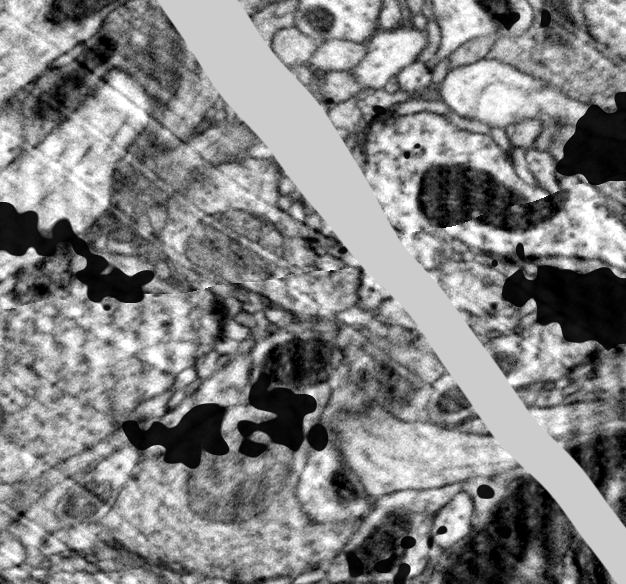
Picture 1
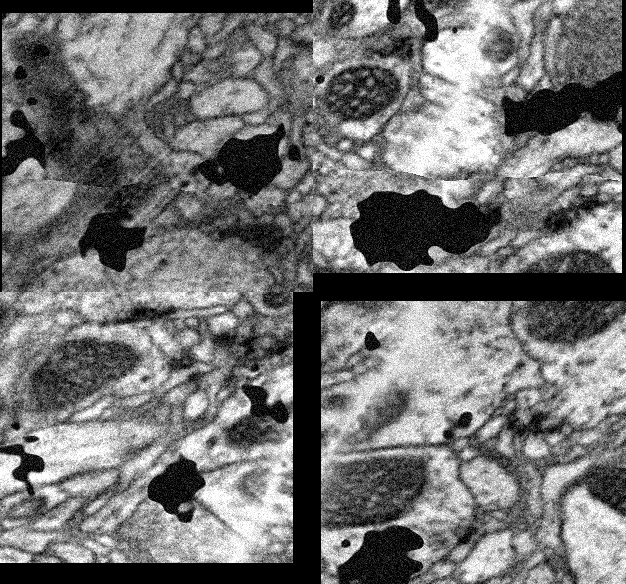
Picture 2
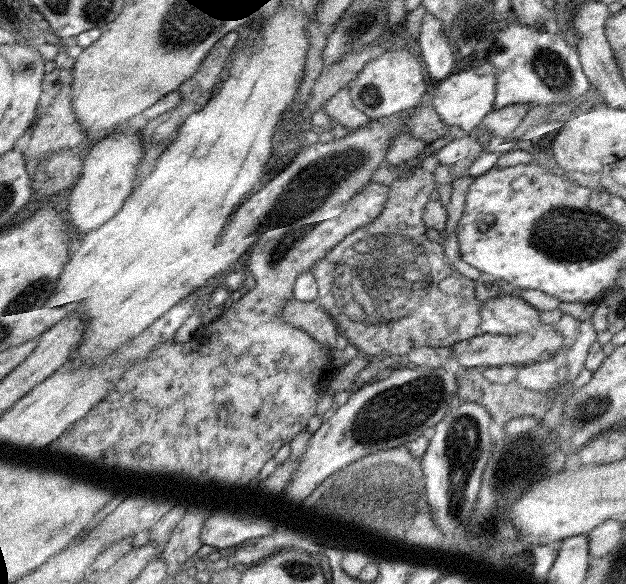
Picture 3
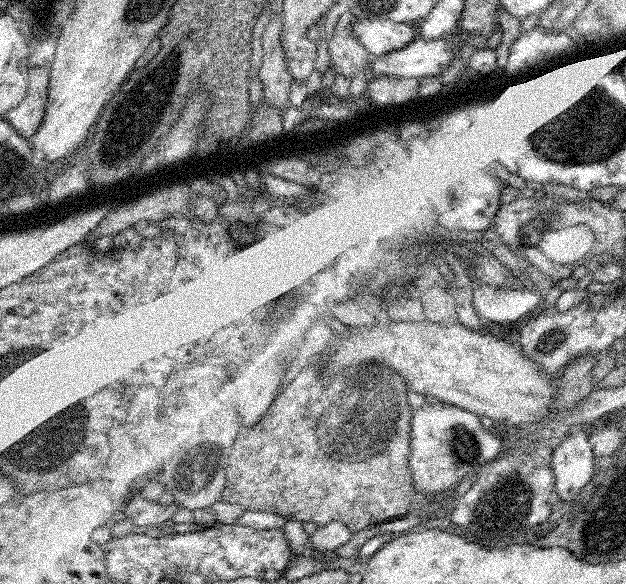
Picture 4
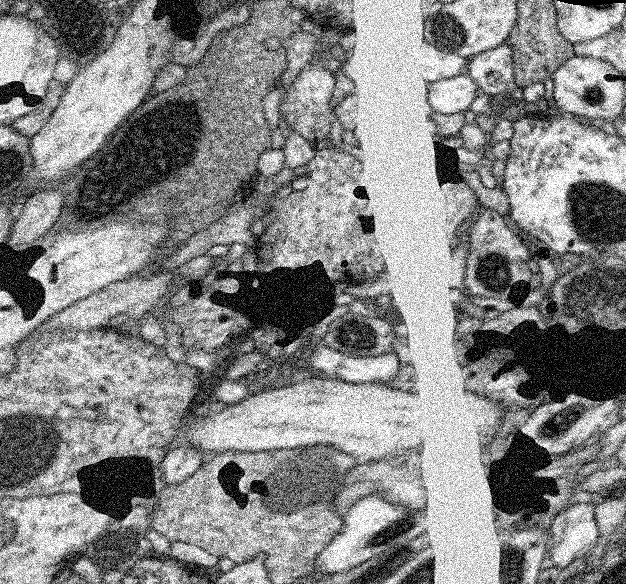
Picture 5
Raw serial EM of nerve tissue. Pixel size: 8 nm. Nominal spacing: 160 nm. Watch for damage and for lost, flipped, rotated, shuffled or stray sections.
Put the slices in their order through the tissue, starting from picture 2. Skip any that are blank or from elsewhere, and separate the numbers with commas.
2, 5, 4, 1, 3

